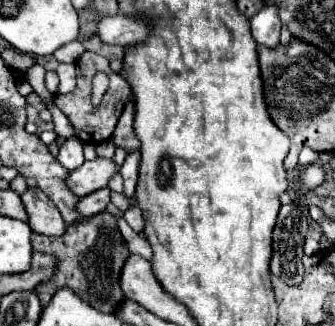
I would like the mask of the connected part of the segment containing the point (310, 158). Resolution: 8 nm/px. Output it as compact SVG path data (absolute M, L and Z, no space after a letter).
M304 148L302 152L300 152L300 160L298 160L298 166L296 166L296 174L300 174L306 166L310 166L312 162L316 162L318 160L318 152L314 152L314 150L310 150L310 148Z

